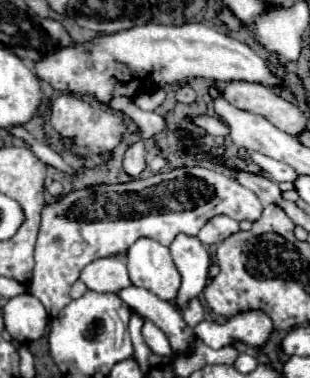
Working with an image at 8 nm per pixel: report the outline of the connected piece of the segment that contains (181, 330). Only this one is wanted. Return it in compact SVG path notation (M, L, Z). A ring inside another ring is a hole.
M129 285L121 291L117 291L117 295L137 315L153 321L169 337L175 353L189 351L191 343L195 341L195 333L185 325L181 311L173 303L163 301L157 295L153 295L151 291L143 289L143 287L135 287L135 285Z

